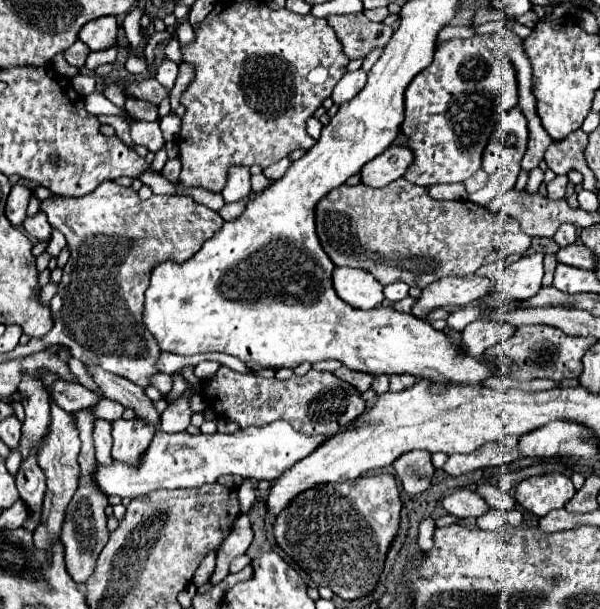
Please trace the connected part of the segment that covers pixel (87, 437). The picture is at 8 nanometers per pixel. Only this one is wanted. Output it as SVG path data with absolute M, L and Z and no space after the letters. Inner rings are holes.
M93 407L85 409L85 411L77 411L73 413L73 419L77 423L77 431L79 431L79 439L81 439L81 455L79 455L79 465L81 465L81 479L79 479L79 487L67 507L65 513L65 525L63 525L63 533L61 533L61 541L65 545L65 567L69 569L69 575L77 581L77 583L85 583L95 567L95 559L101 553L101 549L105 547L107 539L109 539L109 531L107 531L107 515L105 509L109 505L107 495L103 491L97 491L97 483L93 483L93 467L97 467L95 461L95 451L93 451L93 427L95 427L95 413Z

